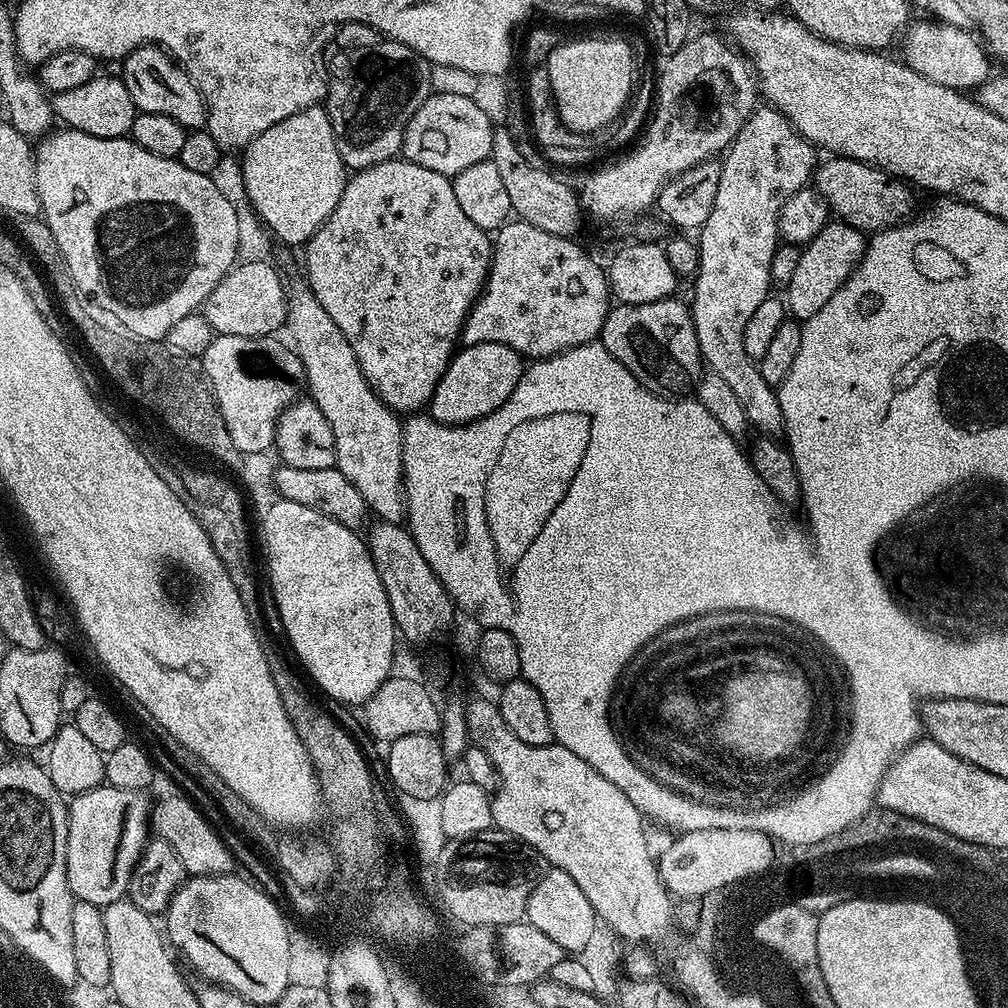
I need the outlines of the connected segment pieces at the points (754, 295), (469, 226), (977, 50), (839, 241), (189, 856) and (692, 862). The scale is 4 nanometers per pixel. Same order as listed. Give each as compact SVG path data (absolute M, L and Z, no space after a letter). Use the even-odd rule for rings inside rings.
M757 107L723 153L714 210L710 210L710 218L706 218L698 230L700 269L694 277L696 289L692 292L690 307L694 330L698 334L700 355L703 363L734 389L738 402L742 402L742 410L746 410L749 425L755 431L757 428L760 436L783 437L784 415L777 389L768 384L766 378L762 378L759 363L752 360L750 354L746 354L746 322L750 322L754 310L758 310L758 306L762 306L762 302L773 291L770 268L774 262L774 250L780 240L780 211L795 192L809 187L818 164L816 155L818 152L814 145L777 108Z
M397 158L387 160L378 166L359 169L355 174L349 175L348 184L342 190L342 198L338 198L338 206L322 222L322 226L309 238L304 252L304 268L306 279L314 298L322 302L322 310L334 318L334 326L346 334L346 342L350 342L350 350L354 350L354 358L358 358L358 366L362 366L362 374L369 386L376 391L378 398L397 414L416 414L420 408L431 401L434 390L448 369L454 353L458 348L460 332L468 317L468 311L476 305L476 299L484 291L484 282L488 279L488 266L492 263L492 250L494 244L489 233L483 232L470 218L466 218L462 206L458 206L458 197L454 194L454 186L449 177L438 174L434 170L426 170L426 166L418 166L414 162Z
M935 18L920 19L924 20L918 21L917 24L916 21L909 23L902 33L904 45L900 48L901 54L899 53L902 57L902 63L910 66L910 70L922 74L922 78L930 78L930 82L938 82L938 86L946 86L947 88L955 88L957 90L975 90L979 88L980 83L988 79L990 75L990 69L988 69L990 56L986 51L985 45L975 35L972 37L971 31L968 28L941 24Z
M839 218L833 219L809 244L800 248L794 278L790 278L786 285L787 311L800 322L814 318L814 314L818 314L818 310L822 310L822 306L834 298L834 290L838 290L848 275L860 265L865 247L865 233Z
M187 795L168 796L161 802L160 808L153 807L150 812L150 824L158 831L159 839L165 840L178 854L185 873L193 876L222 876L233 871L234 859L225 837L216 833L217 829L204 819L199 807Z
M731 826L729 828L699 828L697 831L685 832L680 834L680 838L676 839L664 853L659 853L657 868L660 877L668 891L672 894L674 891L682 892L682 894L698 894L704 890L710 890L714 886L720 886L736 876L755 876L756 868L764 868L764 865L771 861L772 854L776 849L775 843L762 832L761 829L748 830L746 828L737 828Z

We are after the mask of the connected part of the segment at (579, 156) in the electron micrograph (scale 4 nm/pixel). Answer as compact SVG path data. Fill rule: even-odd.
M536 66L529 72L532 73L528 76L528 92L526 91L526 123L530 129L531 139L534 144L536 140L541 154L549 160L549 162L547 161L549 165L561 164L564 168L576 168L579 164L592 166L613 154L623 153L641 135L654 108L653 81L644 80L641 84L639 81L630 97L630 110L617 116L601 131L575 132L562 122L562 118L558 114L554 94L550 90L550 74L547 67Z

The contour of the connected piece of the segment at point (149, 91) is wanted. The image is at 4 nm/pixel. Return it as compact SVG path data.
M143 44L124 57L122 67L124 85L126 90L130 90L130 98L134 98L137 112L166 114L166 118L174 118L174 122L189 130L205 127L208 111L204 109L204 99L198 86L194 86L184 67L176 63L163 48L158 48L155 44Z

